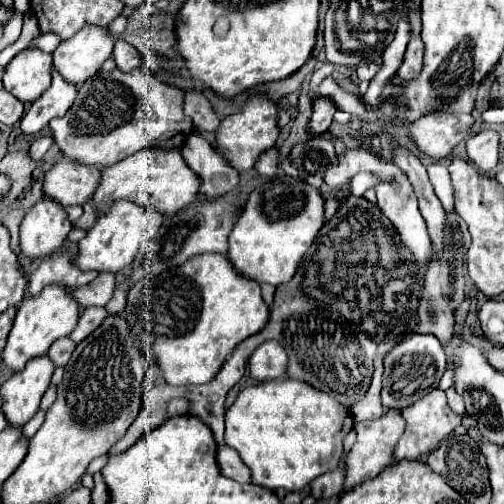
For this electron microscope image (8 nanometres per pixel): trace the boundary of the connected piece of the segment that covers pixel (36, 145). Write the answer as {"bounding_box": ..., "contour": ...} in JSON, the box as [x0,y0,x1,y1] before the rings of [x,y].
{"bounding_box":[30,137,52,159],"contour":[[[38,137],[38,139],[34,139],[32,145],[30,145],[32,159],[42,159],[44,153],[50,149],[50,145],[52,145],[52,139],[50,137]]]}

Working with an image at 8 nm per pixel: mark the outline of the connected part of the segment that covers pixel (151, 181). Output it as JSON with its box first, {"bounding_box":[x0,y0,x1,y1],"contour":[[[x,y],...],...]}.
{"bounding_box":[92,147,202,215],"contour":[[[154,147],[154,149],[142,149],[130,155],[128,159],[114,163],[112,167],[104,167],[100,185],[92,201],[100,213],[106,213],[110,203],[114,203],[116,199],[128,199],[144,207],[152,207],[164,215],[170,215],[188,207],[196,199],[196,195],[200,195],[200,185],[202,179],[188,167],[178,149]]]}

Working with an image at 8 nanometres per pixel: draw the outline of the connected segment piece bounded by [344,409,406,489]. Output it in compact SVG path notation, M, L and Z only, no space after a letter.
M388 409L382 417L378 417L374 421L356 423L354 431L358 435L358 441L346 457L346 485L344 485L344 489L352 489L354 485L376 477L384 467L392 465L394 463L394 447L396 447L398 439L402 437L404 429L406 429L406 423L398 409Z

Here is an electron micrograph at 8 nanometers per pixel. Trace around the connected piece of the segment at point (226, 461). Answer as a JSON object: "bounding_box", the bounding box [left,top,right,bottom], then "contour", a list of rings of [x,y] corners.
{"bounding_box":[218,447,252,483],"contour":[[[218,447],[218,465],[222,475],[238,481],[238,483],[252,483],[248,467],[244,467],[242,459],[232,451],[232,447]]]}

